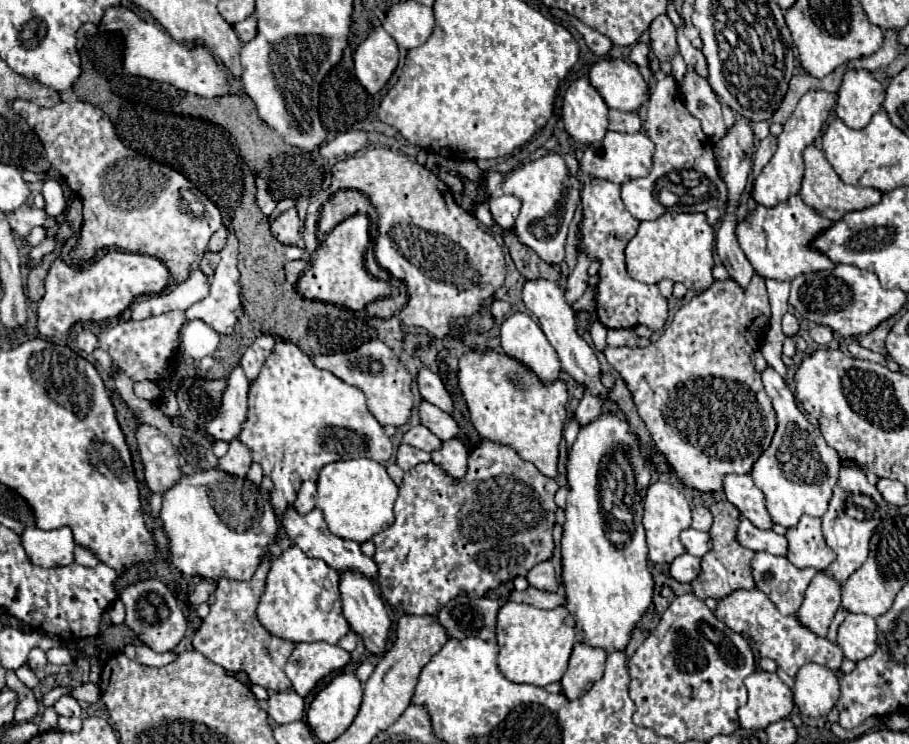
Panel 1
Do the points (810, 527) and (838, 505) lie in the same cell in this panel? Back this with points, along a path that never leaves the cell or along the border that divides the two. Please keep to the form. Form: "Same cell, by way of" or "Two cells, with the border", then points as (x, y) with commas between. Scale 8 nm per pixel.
Two cells, with the border (820, 517), (825, 542), (836, 554), (835, 560), (825, 568), (825, 571)

